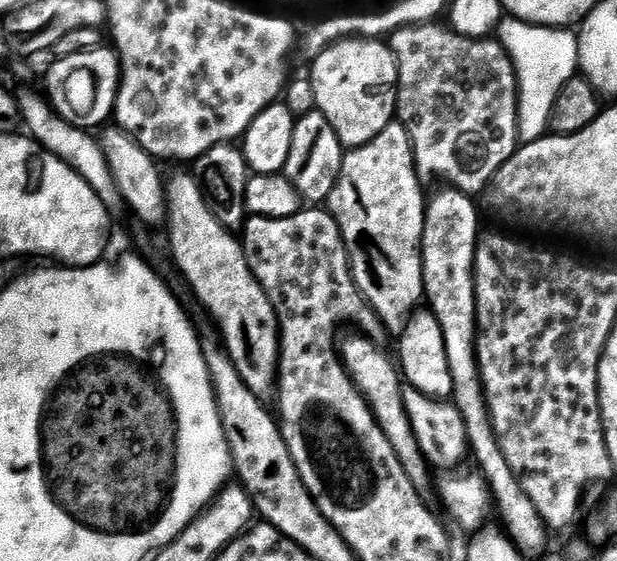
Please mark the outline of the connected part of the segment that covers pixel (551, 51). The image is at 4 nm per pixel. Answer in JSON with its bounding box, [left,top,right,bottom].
[495,16,579,145]

